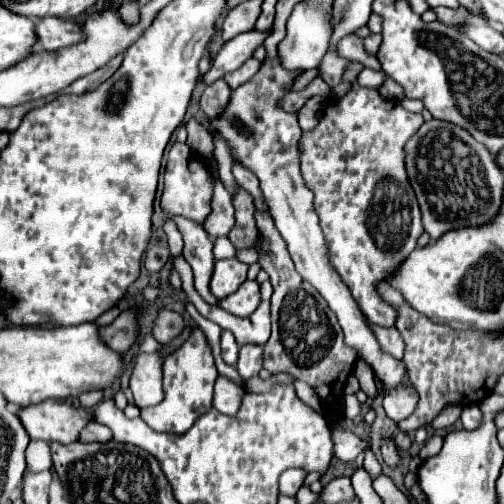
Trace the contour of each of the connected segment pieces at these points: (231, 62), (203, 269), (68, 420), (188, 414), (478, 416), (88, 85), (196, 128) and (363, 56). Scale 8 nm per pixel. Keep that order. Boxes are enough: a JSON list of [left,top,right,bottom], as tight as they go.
[[201,30,271,84],[175,216,219,306],[17,400,93,442],[141,328,219,434],[461,404,483,430],[65,54,123,94],[185,118,213,158],[339,34,381,70]]

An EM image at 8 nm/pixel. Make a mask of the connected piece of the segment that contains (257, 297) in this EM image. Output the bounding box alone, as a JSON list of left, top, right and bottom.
[219,280,261,316]

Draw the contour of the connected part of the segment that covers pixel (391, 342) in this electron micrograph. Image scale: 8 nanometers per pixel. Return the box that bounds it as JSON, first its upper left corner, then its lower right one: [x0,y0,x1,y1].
[369,324,405,360]

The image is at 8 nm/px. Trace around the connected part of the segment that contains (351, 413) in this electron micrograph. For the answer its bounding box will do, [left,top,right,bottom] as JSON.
[342,395,361,419]

